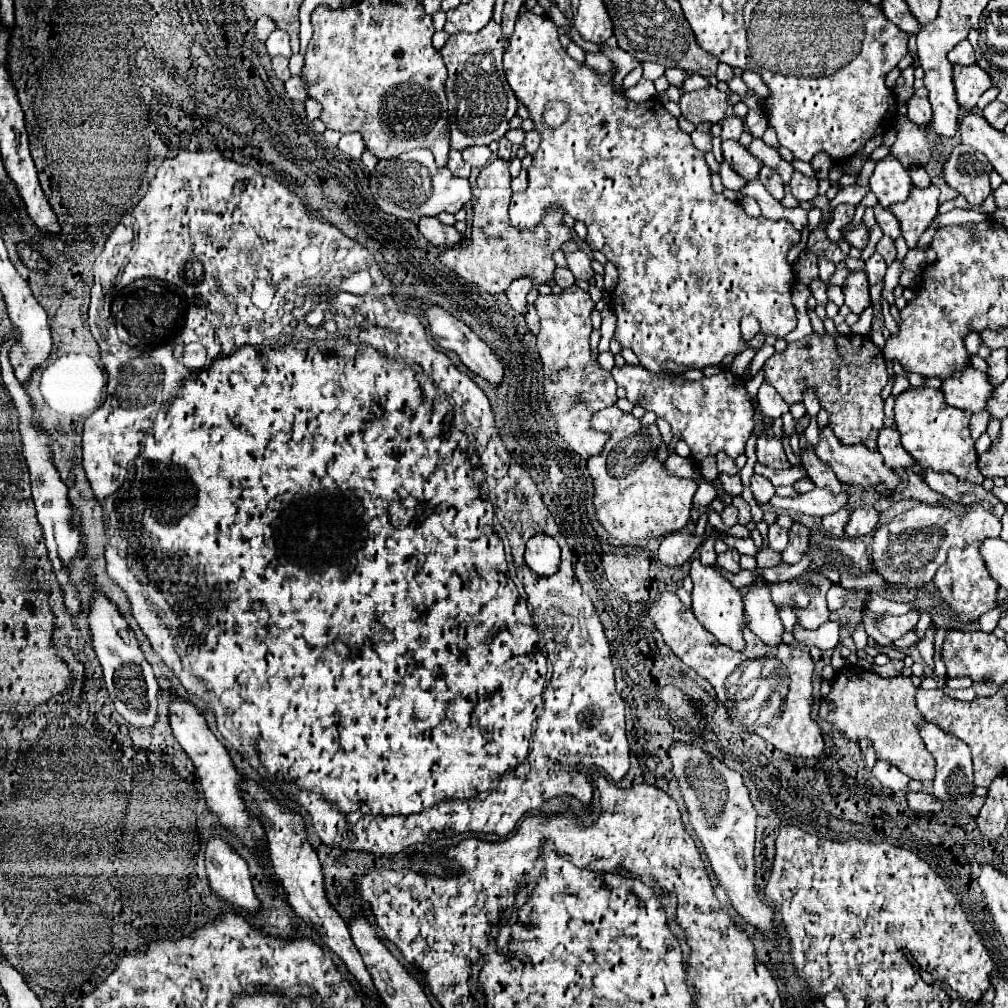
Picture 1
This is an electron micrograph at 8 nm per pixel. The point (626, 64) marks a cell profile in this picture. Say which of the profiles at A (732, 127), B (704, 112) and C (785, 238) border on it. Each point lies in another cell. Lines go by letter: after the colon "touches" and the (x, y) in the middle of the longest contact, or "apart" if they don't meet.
A: apart
B: apart
C: touches (612, 85)

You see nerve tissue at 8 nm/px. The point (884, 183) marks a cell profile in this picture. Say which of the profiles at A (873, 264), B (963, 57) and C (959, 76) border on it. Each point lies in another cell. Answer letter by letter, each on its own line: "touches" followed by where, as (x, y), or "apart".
A: apart
B: apart
C: apart

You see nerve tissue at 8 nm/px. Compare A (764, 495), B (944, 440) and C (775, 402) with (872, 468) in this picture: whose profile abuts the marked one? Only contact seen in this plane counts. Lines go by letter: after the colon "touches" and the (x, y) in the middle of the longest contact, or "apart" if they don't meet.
A: apart
B: apart
C: apart

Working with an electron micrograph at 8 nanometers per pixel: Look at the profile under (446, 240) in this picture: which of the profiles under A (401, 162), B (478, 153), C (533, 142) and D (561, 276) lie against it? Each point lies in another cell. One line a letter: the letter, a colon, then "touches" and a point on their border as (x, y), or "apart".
A: touches (425, 215)
B: apart
C: apart
D: apart

